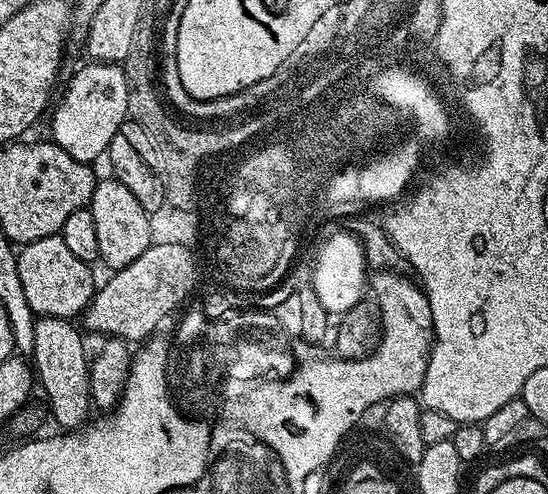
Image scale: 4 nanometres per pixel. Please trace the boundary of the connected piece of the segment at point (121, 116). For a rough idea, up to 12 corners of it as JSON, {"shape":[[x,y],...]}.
{"shape":[[120,64],[68,82],[51,139],[92,164],[129,119]]}

